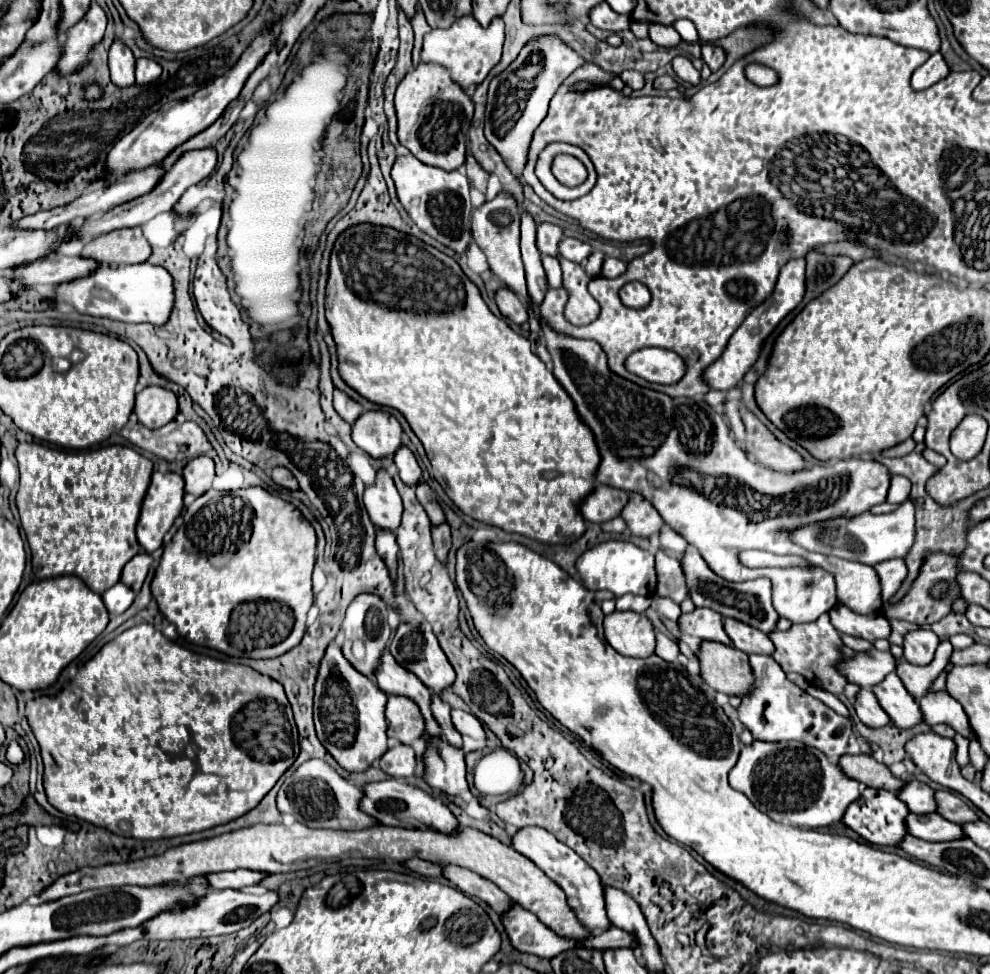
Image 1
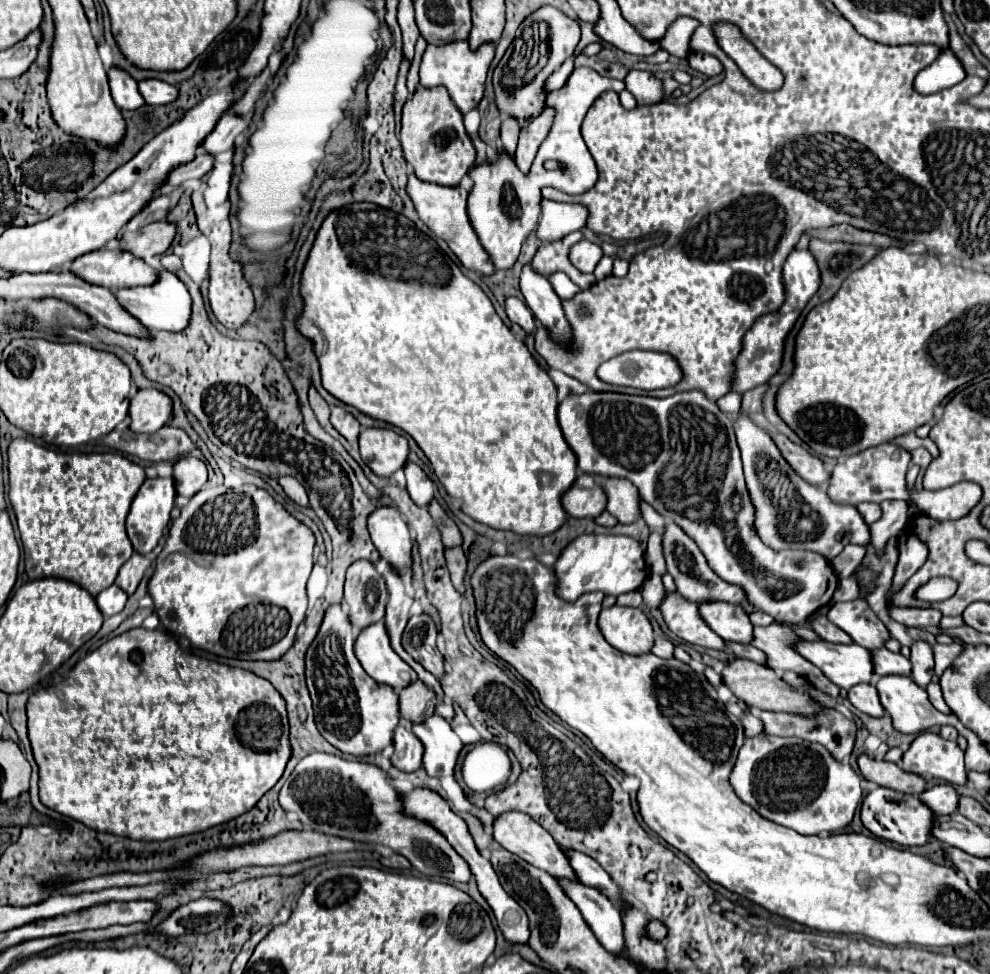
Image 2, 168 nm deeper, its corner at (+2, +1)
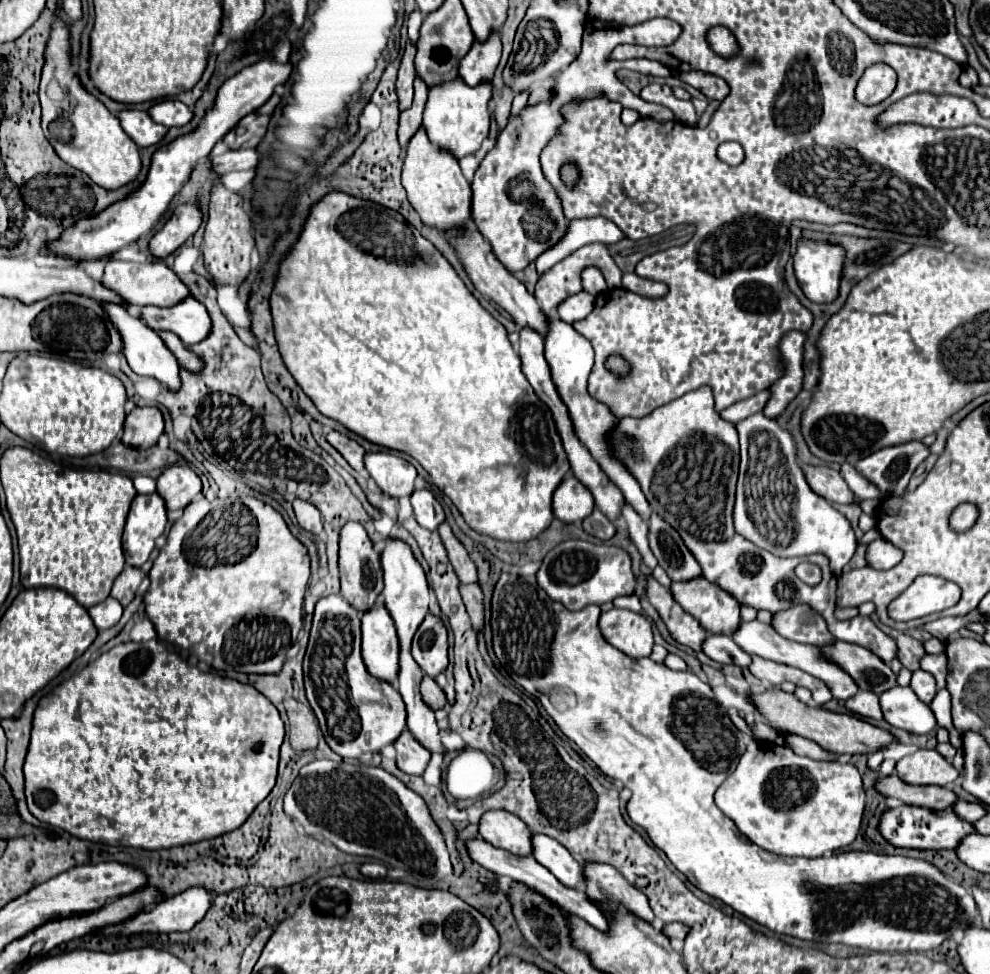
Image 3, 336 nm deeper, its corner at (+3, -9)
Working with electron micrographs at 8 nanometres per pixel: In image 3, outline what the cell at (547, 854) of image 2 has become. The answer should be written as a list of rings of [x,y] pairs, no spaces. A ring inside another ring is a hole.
[[[487,810],[479,818],[479,836],[515,856],[527,856],[531,852],[531,830],[507,810]]]

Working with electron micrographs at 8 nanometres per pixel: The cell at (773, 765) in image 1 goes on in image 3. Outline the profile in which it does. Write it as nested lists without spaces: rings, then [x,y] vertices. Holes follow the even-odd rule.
[[[751,740],[735,772],[729,774],[729,778],[719,786],[715,794],[715,804],[737,824],[741,834],[751,838],[763,850],[781,856],[817,858],[823,856],[827,850],[839,850],[855,840],[863,818],[865,790],[861,784],[861,776],[853,764],[839,764],[835,760],[811,760],[805,756],[797,756],[789,746]]]

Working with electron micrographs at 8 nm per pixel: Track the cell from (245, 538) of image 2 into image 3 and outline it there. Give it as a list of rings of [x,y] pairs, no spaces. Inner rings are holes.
[[[245,496],[245,498],[237,498],[235,502],[231,500],[207,500],[207,498],[199,498],[193,500],[185,510],[183,516],[171,526],[169,534],[167,534],[167,544],[161,548],[159,556],[153,562],[153,568],[149,570],[149,588],[145,592],[145,614],[147,618],[153,622],[155,632],[161,640],[173,642],[179,648],[189,650],[193,656],[197,656],[201,662],[209,664],[215,670],[239,670],[239,672],[253,672],[253,674],[277,674],[285,662],[285,654],[287,648],[291,646],[291,642],[297,638],[301,626],[303,626],[303,594],[305,594],[305,584],[309,580],[309,556],[307,556],[307,548],[289,532],[283,516],[279,512],[275,512],[271,506],[259,502],[253,496]]]

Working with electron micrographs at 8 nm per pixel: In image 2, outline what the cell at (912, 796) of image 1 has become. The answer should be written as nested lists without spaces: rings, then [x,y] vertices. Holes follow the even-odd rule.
[[[932,784],[920,798],[934,814],[952,814],[958,808],[958,794],[950,784]]]

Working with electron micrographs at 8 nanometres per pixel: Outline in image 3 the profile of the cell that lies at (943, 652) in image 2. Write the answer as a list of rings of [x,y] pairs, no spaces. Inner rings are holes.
[[[925,654],[925,658],[921,658],[921,670],[933,674],[937,688],[945,688],[945,676],[947,676],[947,658],[945,654],[933,656],[933,654]]]

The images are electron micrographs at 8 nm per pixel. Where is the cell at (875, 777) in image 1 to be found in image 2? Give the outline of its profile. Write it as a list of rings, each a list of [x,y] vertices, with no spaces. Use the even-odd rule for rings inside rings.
[[[858,756],[858,768],[866,780],[876,782],[878,786],[884,786],[884,788],[904,792],[904,794],[920,794],[926,786],[926,782],[920,776],[904,772],[902,768],[898,768],[892,762]]]

